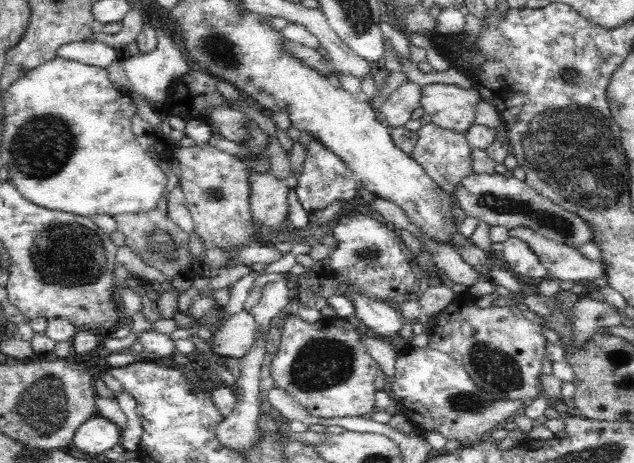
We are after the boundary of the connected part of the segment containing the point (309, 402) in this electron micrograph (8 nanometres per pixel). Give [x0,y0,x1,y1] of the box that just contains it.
[271,315,381,417]

